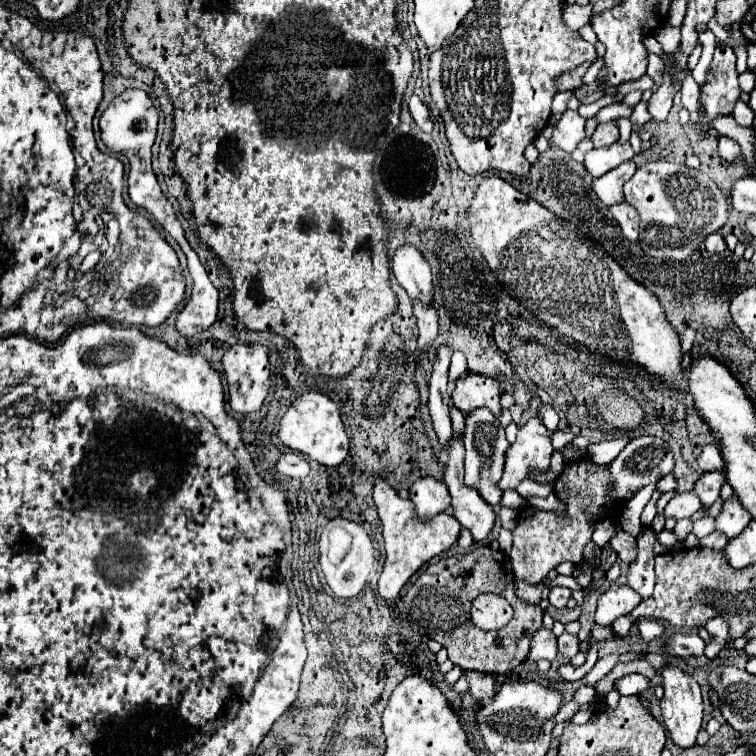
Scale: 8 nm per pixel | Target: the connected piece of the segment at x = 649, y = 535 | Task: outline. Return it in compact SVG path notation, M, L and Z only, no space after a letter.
M648 526L638 534L638 558L630 564L628 572L628 586L642 598L650 598L654 592L654 542L654 528Z

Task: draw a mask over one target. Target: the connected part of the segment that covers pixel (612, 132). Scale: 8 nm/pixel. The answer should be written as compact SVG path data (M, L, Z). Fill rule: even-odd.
M606 122L606 124L598 124L596 132L592 134L592 142L594 148L602 148L602 146L610 146L614 142L618 142L618 128L614 122Z

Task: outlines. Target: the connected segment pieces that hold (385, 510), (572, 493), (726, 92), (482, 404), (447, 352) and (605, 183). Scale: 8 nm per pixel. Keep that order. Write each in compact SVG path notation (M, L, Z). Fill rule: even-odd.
M384 480L376 482L374 486L374 504L378 508L378 516L382 520L384 528L384 540L386 540L386 564L378 580L378 596L384 600L392 600L400 594L402 586L410 580L410 576L428 560L434 556L446 552L456 544L460 536L460 522L454 516L440 514L432 520L420 520L412 512L412 502L398 496L396 490L392 490Z
M582 456L578 462L572 460L564 466L562 474L554 482L554 494L560 502L566 504L566 510L562 514L558 512L546 512L546 510L529 506L530 511L525 511L520 516L516 528L512 530L514 546L508 554L512 562L512 570L516 578L522 578L528 584L538 584L546 578L546 574L556 568L560 562L582 562L582 550L590 542L594 524L606 516L608 506L616 506L616 502L610 500L608 490L612 488L612 476L610 466L600 466L592 462L588 456Z
M718 44L714 50L714 60L710 64L710 74L706 82L700 86L704 100L704 116L712 120L712 116L732 114L734 104L740 98L738 72L736 72L736 56L730 46Z
M466 374L456 382L456 388L452 392L452 404L462 414L468 414L476 408L488 408L492 414L500 416L500 396L502 392L494 378L482 374Z
M442 346L438 350L438 360L434 364L432 378L430 378L430 400L428 400L432 426L434 426L434 432L438 436L442 450L446 450L448 444L452 442L450 390L448 390L448 376L446 376L448 366L450 366L450 356L452 356L452 348Z
M632 160L620 164L620 166L610 170L610 172L596 178L592 182L592 188L594 192L598 194L598 198L606 204L606 206L612 206L612 204L620 204L624 201L623 186L626 180L632 178L632 174L636 172L636 166Z

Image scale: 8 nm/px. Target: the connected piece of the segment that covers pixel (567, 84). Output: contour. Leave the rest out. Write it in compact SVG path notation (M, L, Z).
M585 62L556 78L556 88L558 92L573 90L580 87L583 75L592 64L593 63Z

